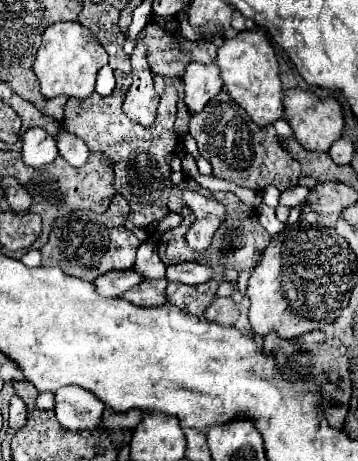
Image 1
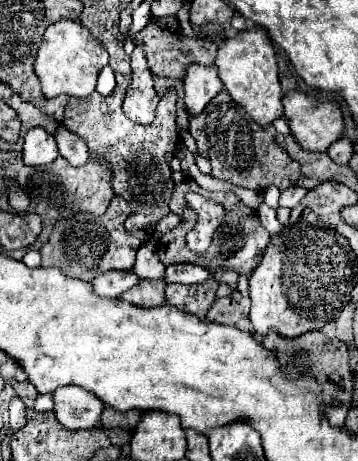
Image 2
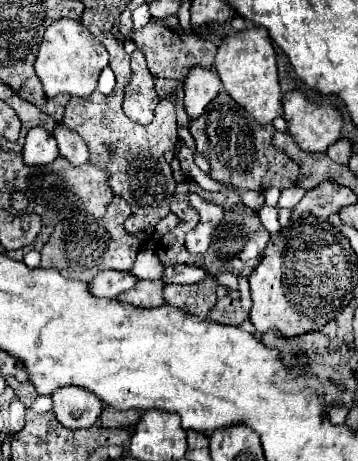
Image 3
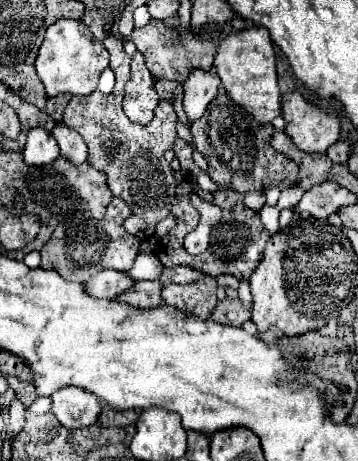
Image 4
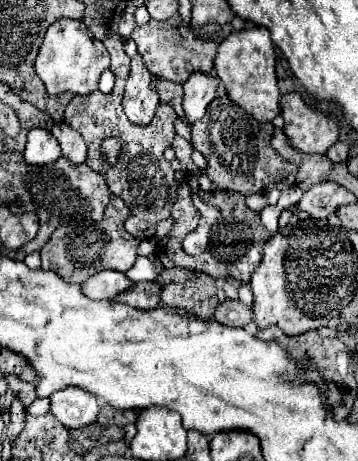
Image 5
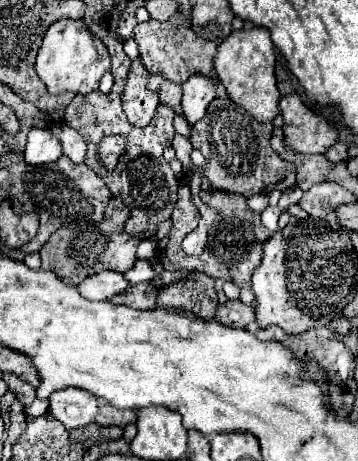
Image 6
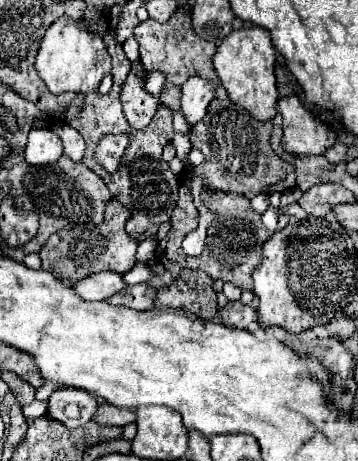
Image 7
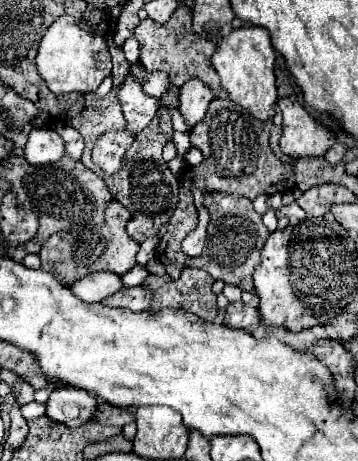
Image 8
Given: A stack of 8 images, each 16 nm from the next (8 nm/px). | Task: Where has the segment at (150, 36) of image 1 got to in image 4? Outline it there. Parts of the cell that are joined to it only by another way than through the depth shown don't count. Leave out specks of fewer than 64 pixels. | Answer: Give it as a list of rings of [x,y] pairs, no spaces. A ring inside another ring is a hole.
[[[172,16],[168,20],[150,20],[146,26],[134,28],[130,38],[136,42],[138,50],[144,56],[148,70],[156,78],[184,82],[188,78],[188,74],[196,68],[212,70],[212,62],[214,62],[214,56],[216,56],[216,44],[200,40],[198,36],[194,36],[188,28],[184,28],[180,24],[178,16]]]

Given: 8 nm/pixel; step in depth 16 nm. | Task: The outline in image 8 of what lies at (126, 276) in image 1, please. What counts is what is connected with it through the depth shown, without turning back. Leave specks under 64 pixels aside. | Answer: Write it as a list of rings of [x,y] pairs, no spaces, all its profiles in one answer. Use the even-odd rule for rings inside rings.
[[[96,272],[96,274],[82,276],[70,288],[84,302],[100,302],[110,294],[118,292],[122,288],[122,280],[112,272]]]

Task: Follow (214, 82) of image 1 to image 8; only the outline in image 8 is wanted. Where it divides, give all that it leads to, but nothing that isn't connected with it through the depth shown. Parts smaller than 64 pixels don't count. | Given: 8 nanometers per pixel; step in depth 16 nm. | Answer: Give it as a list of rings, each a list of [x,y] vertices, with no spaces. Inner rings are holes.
[[[196,78],[188,80],[180,88],[180,92],[178,92],[178,102],[180,102],[178,110],[184,116],[188,128],[196,126],[204,118],[204,114],[208,110],[208,104],[212,102],[212,98],[214,98],[212,90],[204,82],[200,82]]]

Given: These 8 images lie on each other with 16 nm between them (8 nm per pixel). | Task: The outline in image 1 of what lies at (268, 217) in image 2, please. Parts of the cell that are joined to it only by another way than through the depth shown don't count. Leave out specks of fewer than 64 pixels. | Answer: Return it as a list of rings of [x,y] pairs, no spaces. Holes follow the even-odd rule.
[[[260,204],[258,210],[256,210],[256,214],[258,214],[258,218],[260,218],[260,224],[262,224],[272,236],[278,234],[278,232],[284,228],[284,224],[276,218],[274,208],[270,208],[270,206],[266,206],[266,204]]]

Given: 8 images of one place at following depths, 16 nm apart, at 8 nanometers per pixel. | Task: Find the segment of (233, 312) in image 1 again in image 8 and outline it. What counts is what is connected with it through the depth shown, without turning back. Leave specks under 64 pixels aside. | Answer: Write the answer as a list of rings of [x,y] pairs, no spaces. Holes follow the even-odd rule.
[[[234,302],[228,306],[228,310],[224,312],[224,322],[232,328],[248,328],[256,322],[260,322],[260,314],[256,304],[242,304],[242,302]]]

